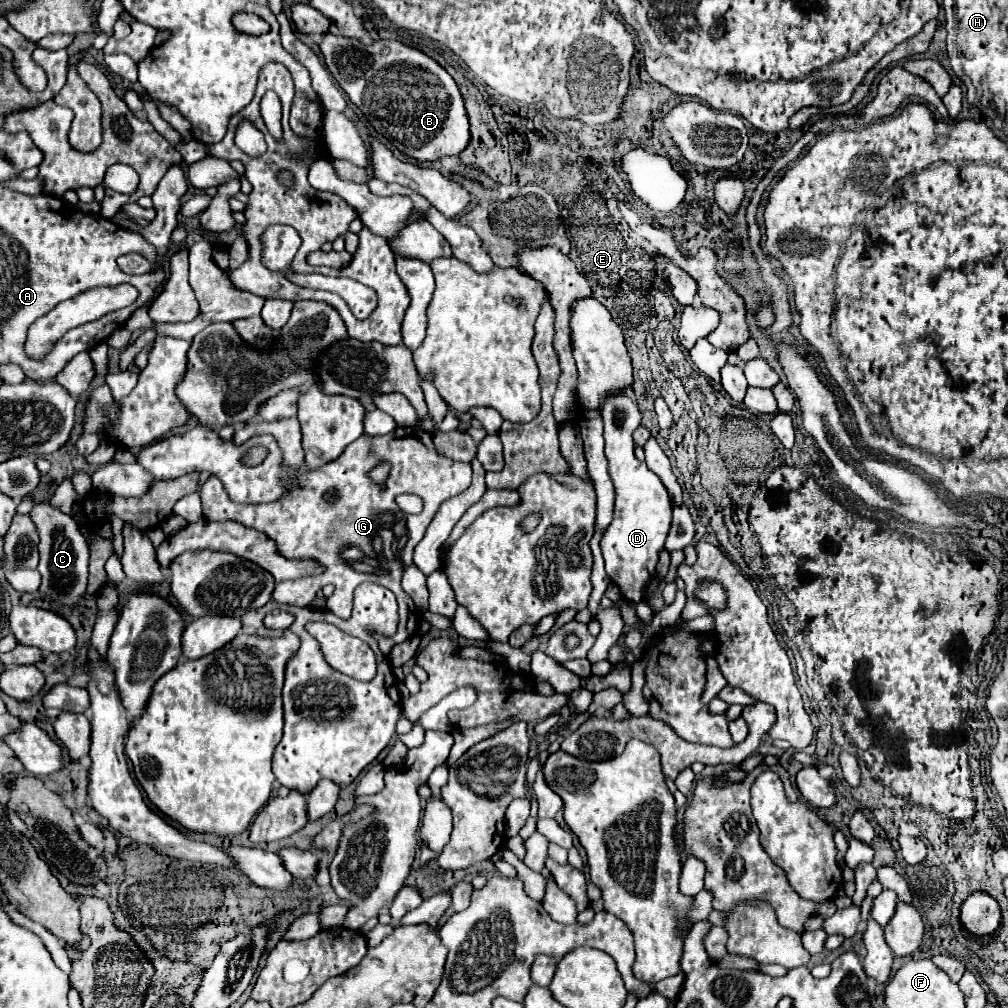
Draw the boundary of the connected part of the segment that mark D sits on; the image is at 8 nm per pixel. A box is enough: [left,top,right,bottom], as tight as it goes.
[602,391,672,623]

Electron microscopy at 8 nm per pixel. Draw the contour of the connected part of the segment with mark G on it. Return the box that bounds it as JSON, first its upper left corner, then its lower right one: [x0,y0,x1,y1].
[200,417,472,655]

